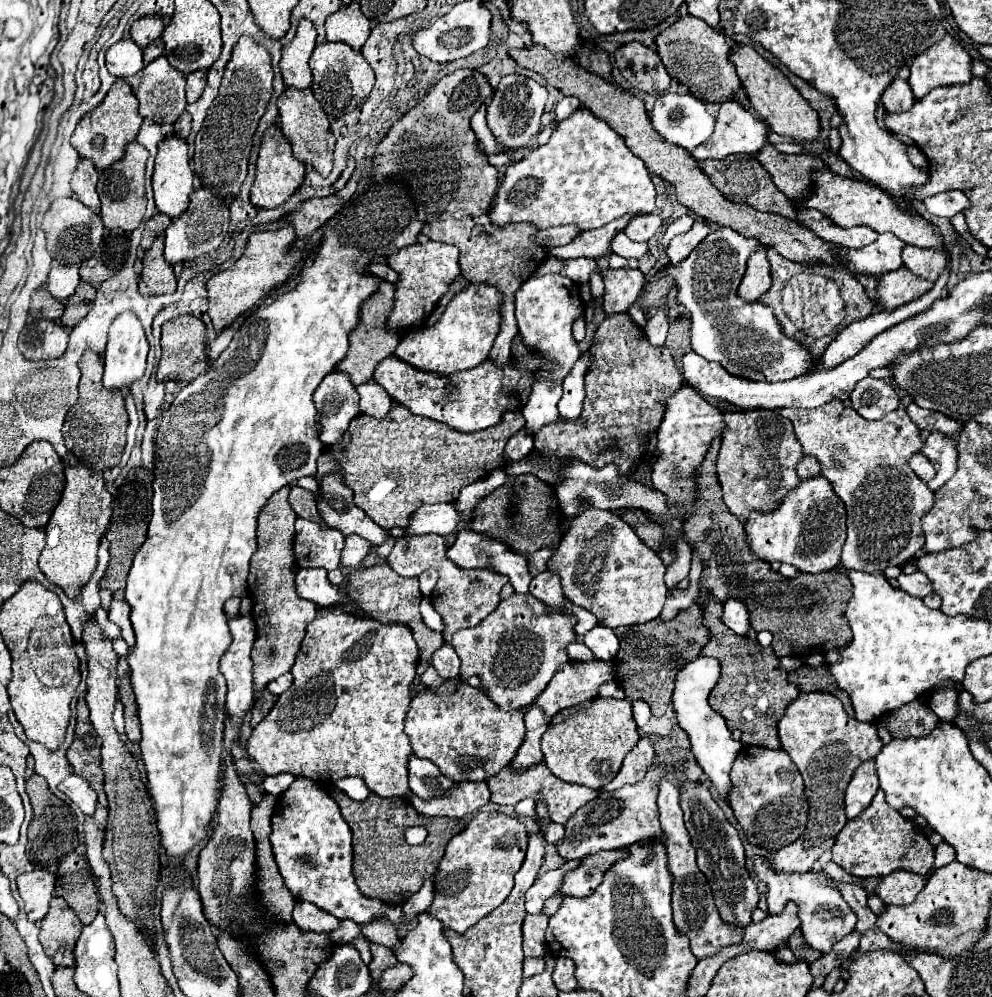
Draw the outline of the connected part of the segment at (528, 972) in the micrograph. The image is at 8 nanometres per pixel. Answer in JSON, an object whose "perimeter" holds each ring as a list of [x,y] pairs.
{"perimeter":[[[525,958],[525,962],[523,962],[523,978],[539,974],[539,972],[543,972],[543,968],[545,968],[543,958]]]}

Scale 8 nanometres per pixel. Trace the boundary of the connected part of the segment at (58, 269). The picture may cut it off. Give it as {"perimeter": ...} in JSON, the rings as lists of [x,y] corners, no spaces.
{"perimeter":[[[53,264],[53,268],[49,270],[49,278],[47,278],[47,290],[59,300],[67,300],[75,292],[79,282],[81,278],[79,278],[77,264],[71,264],[71,266]]]}

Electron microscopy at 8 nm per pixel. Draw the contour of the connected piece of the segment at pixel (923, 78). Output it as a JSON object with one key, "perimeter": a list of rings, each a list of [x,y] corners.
{"perimeter":[[[949,34],[917,56],[911,64],[909,84],[913,88],[915,100],[929,94],[939,86],[967,84],[971,82],[973,60],[965,52],[965,48],[953,40]]]}

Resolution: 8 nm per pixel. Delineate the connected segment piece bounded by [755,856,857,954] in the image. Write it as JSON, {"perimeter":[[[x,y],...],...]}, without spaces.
{"perimeter":[[[757,856],[755,858],[755,870],[759,880],[763,880],[767,884],[767,906],[769,906],[769,914],[779,914],[783,912],[785,904],[789,900],[799,904],[799,918],[801,918],[801,930],[803,936],[807,940],[807,944],[823,954],[831,952],[833,944],[839,942],[843,936],[851,934],[855,930],[857,924],[857,916],[855,912],[849,908],[849,904],[843,900],[843,896],[827,886],[825,882],[825,874],[823,872],[805,872],[805,874],[777,874],[773,870],[773,866]]]}

